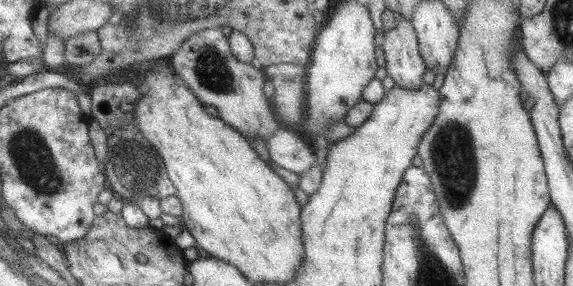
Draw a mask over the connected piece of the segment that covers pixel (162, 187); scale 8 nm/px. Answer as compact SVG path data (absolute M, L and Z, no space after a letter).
M126 81L116 84L98 83L91 91L94 104L92 114L106 130L108 150L104 170L107 173L107 182L116 194L114 199L140 203L149 196L160 199L176 196L178 189L170 178L165 160L138 126L137 104L143 97L142 88L136 82Z

